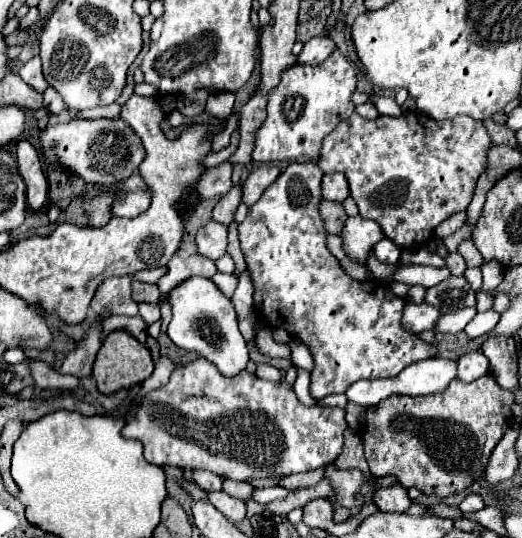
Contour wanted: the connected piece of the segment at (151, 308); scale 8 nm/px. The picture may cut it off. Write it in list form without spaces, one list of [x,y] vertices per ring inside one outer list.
[[[139,303],[139,315],[143,317],[143,321],[147,325],[159,321],[161,313],[159,313],[159,305],[151,305],[151,303]]]

